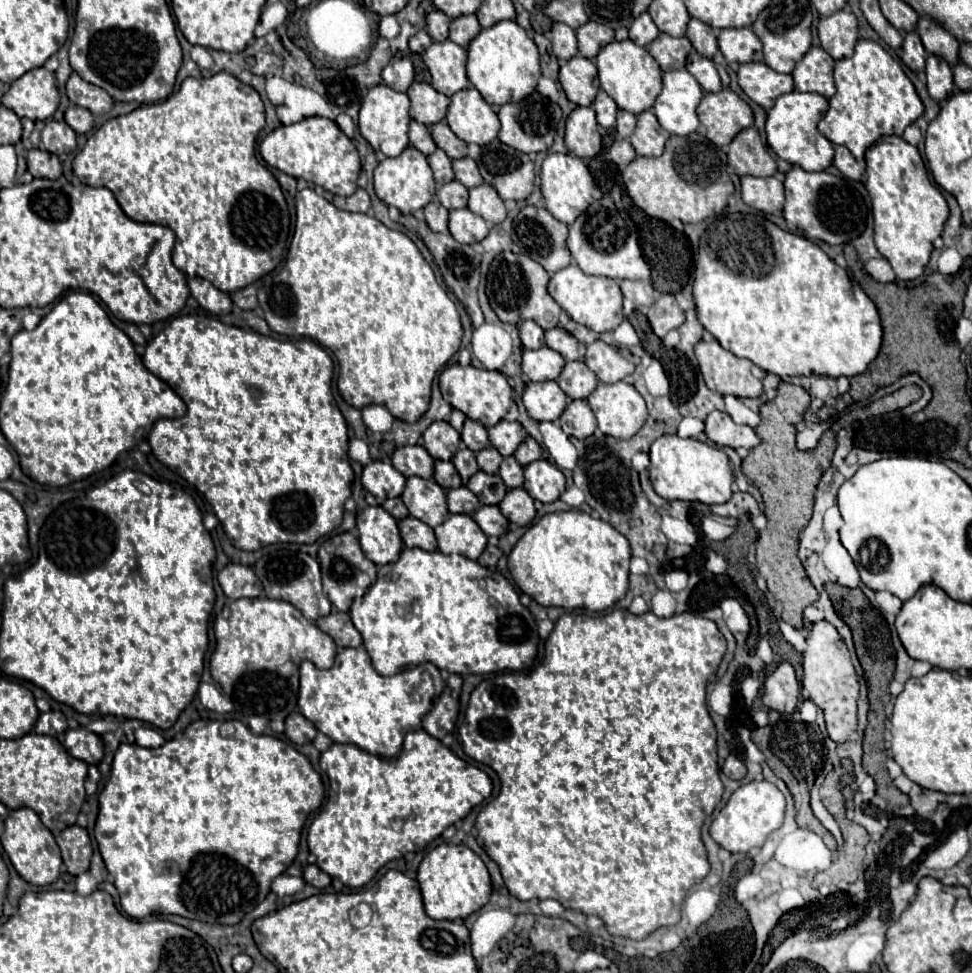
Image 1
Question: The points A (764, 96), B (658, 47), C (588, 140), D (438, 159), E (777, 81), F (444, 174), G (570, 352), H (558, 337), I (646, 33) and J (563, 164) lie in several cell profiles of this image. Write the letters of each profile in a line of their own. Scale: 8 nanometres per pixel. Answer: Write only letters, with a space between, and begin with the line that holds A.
A E
B
C
D F
G H
I
J

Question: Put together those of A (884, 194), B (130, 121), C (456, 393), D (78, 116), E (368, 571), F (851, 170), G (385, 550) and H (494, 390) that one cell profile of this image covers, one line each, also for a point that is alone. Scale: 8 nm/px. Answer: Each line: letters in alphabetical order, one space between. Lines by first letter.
A
B
C H
D
E
F
G

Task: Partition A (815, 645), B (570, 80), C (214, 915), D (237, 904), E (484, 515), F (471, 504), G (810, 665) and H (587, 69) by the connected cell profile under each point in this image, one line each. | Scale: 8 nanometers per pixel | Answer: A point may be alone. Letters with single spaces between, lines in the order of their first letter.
A G
B H
C D
E
F

